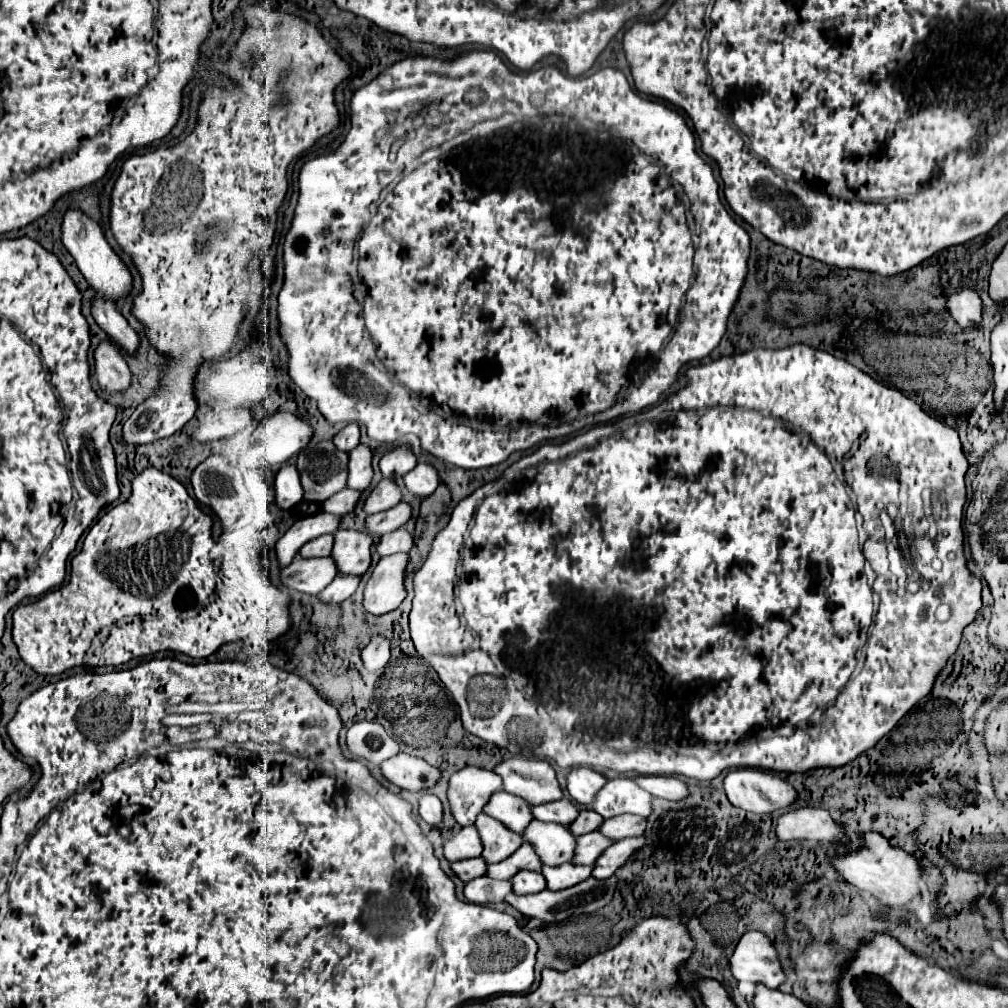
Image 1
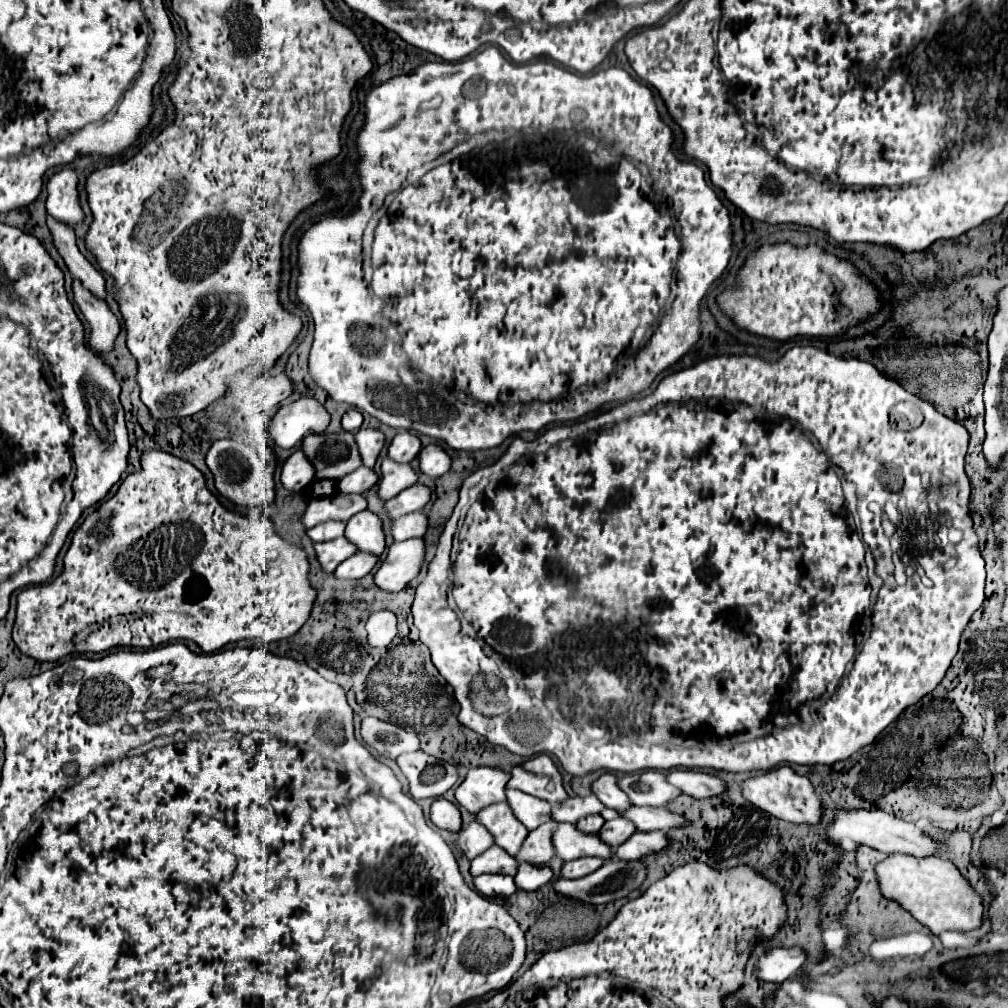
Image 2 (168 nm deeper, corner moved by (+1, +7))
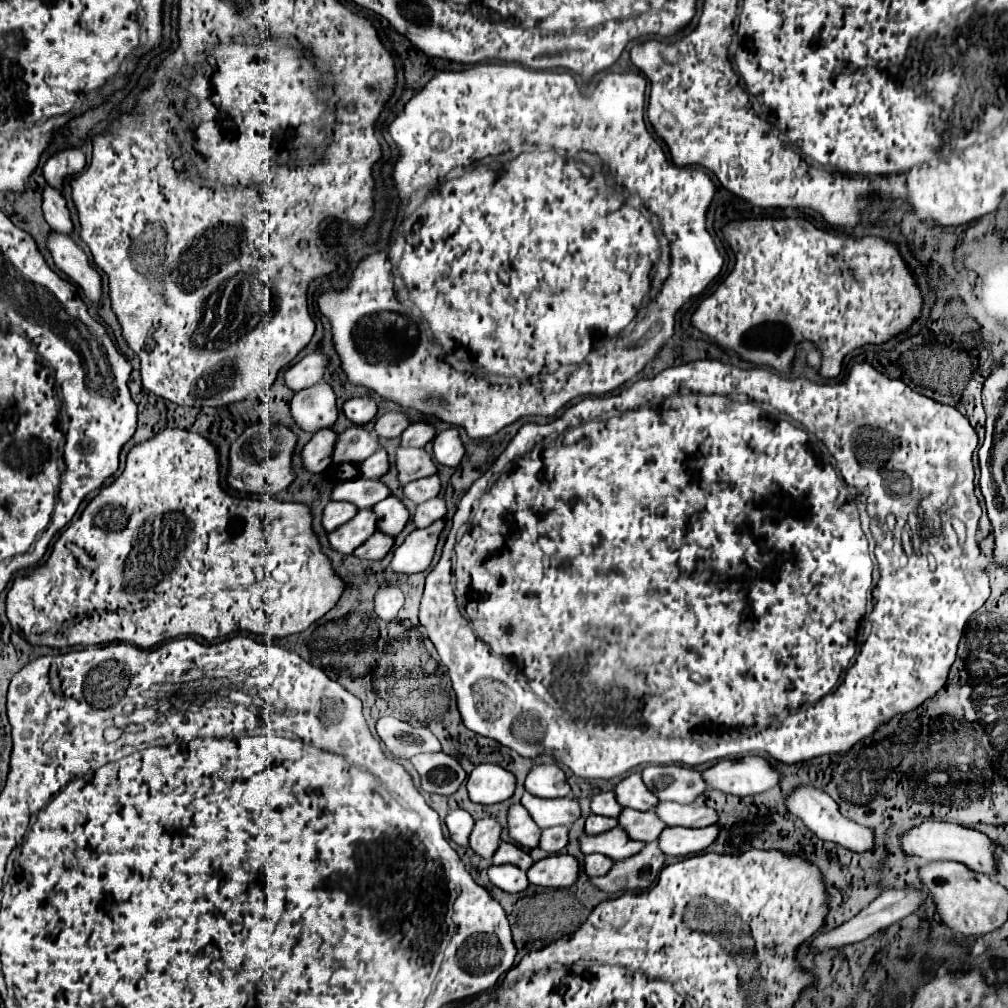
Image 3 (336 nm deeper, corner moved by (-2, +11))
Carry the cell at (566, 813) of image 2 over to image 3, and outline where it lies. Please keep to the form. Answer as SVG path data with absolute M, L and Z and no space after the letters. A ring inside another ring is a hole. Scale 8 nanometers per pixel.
M599 792L597 796L591 798L591 812L601 814L601 816L617 818L619 812L621 812L621 806L617 804L613 792Z

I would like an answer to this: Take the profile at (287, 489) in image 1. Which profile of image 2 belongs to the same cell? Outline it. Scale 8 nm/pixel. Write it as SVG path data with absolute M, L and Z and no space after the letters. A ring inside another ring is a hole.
M298 448L282 466L282 484L290 492L300 492L314 480L314 468L308 464L308 458Z

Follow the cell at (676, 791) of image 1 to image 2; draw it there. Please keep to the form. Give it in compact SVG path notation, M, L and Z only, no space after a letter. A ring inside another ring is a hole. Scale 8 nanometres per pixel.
M674 770L668 772L668 782L676 784L684 794L694 798L710 798L720 796L728 790L728 782L714 774L696 772L696 770Z

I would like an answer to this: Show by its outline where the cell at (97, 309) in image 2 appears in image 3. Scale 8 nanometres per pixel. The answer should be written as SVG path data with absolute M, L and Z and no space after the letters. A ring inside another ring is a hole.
M51 232L47 242L51 256L59 270L63 270L73 282L77 282L95 308L101 306L101 276L87 260L87 254L69 238Z

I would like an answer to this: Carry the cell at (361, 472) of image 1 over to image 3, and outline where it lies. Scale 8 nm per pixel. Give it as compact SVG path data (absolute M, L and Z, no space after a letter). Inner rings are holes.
M387 412L383 414L375 426L373 426L373 432L377 438L397 438L401 436L401 432L409 426L409 420L405 414L401 412Z

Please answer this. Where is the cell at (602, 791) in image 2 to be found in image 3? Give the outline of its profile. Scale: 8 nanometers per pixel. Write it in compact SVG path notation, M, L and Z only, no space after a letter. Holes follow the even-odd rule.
M631 774L623 778L615 786L615 796L621 806L633 808L633 810L651 810L657 804L657 798L645 788L643 780L639 774Z

